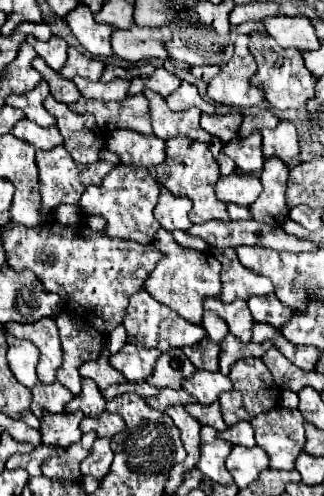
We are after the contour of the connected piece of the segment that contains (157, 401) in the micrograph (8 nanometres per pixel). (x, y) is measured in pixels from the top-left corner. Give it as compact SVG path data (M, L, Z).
M162 388L158 396L146 400L148 406L152 406L154 410L162 410L162 412L174 404L188 404L188 402L196 402L196 398L186 394L184 390L168 390L168 388Z

